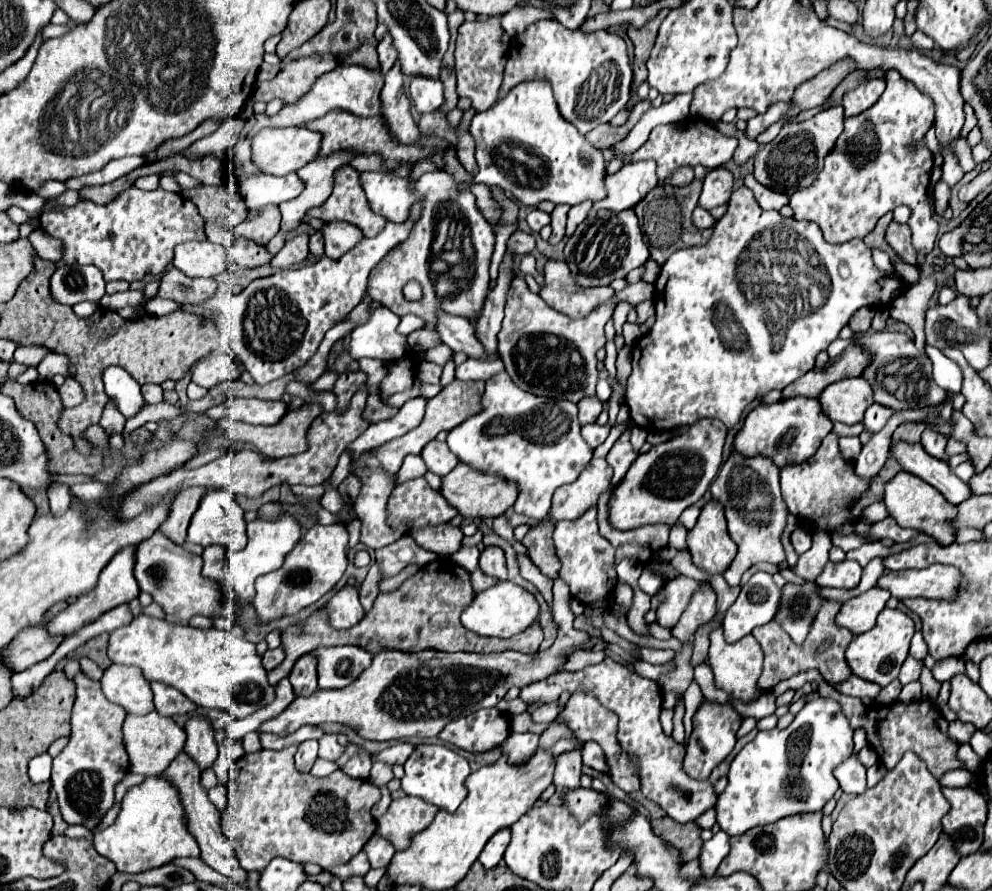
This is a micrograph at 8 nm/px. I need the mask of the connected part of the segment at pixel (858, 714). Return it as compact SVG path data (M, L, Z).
M816 669L808 670L804 673L795 675L787 680L779 682L771 693L778 697L788 689L798 690L805 683L817 683L817 691L824 697L831 697L840 705L843 714L849 720L850 725L856 727L864 727L868 733L868 743L876 749L880 761L888 767L894 769L896 763L902 759L902 755L906 751L914 751L920 759L926 761L928 771L940 779L946 771L950 769L960 769L962 763L956 759L956 749L958 749L958 741L952 741L952 737L948 737L948 721L932 707L932 703L920 699L914 703L902 703L896 701L890 707L880 707L880 705L864 705L859 698L846 696L839 693L834 686L824 680L820 672Z

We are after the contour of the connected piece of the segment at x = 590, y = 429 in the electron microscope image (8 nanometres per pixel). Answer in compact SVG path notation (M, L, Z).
M590 423L590 425L584 425L582 427L582 437L584 441L596 449L600 443L604 443L604 439L608 437L610 433L610 425L598 425L598 423Z

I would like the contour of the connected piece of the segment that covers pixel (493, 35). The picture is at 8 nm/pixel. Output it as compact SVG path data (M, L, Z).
M492 15L482 21L464 21L458 29L456 39L456 51L454 51L454 73L458 77L458 97L467 97L471 100L471 106L478 111L485 111L492 106L498 97L498 89L502 85L502 73L504 73L504 61L508 59L508 45L502 41L504 29L502 29L502 17L504 15Z

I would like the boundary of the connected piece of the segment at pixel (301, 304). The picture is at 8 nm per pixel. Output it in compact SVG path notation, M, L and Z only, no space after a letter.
M416 201L410 207L406 221L390 221L378 237L364 239L338 261L322 257L318 263L302 269L286 269L270 277L254 279L232 299L228 313L220 323L224 335L222 349L242 361L258 385L266 385L272 379L306 365L318 351L326 331L344 321L344 317L362 301L370 271L396 243L408 239L420 213L422 203Z

